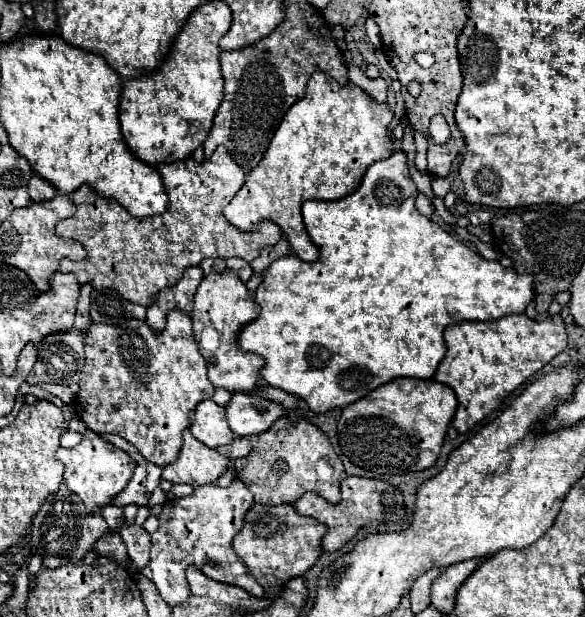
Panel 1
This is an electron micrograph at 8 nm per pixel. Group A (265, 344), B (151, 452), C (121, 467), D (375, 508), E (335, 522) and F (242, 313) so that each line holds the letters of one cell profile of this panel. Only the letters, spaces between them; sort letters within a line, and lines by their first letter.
A
B
C
D E
F

